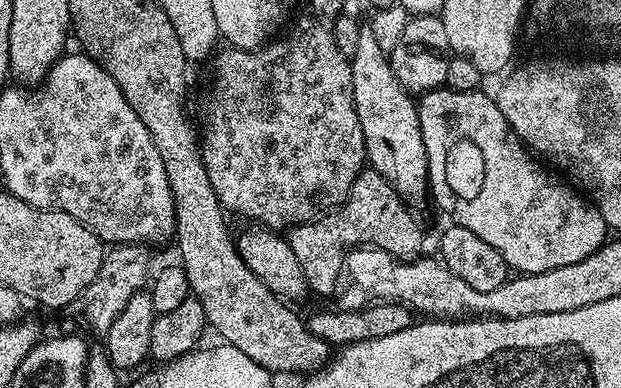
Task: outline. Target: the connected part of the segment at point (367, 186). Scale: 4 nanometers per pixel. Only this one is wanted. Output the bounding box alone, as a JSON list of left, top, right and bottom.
[288,167,423,297]

